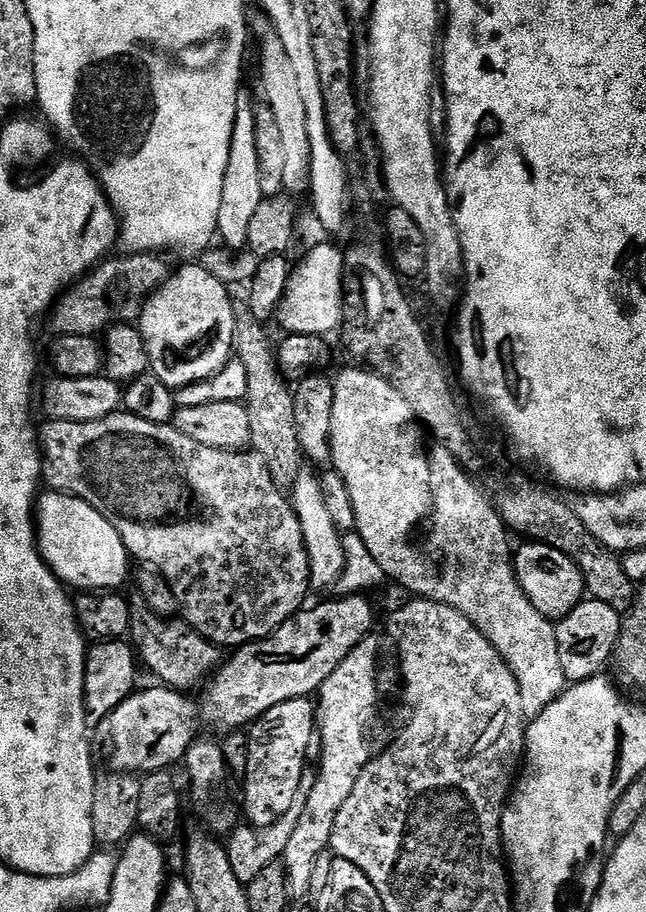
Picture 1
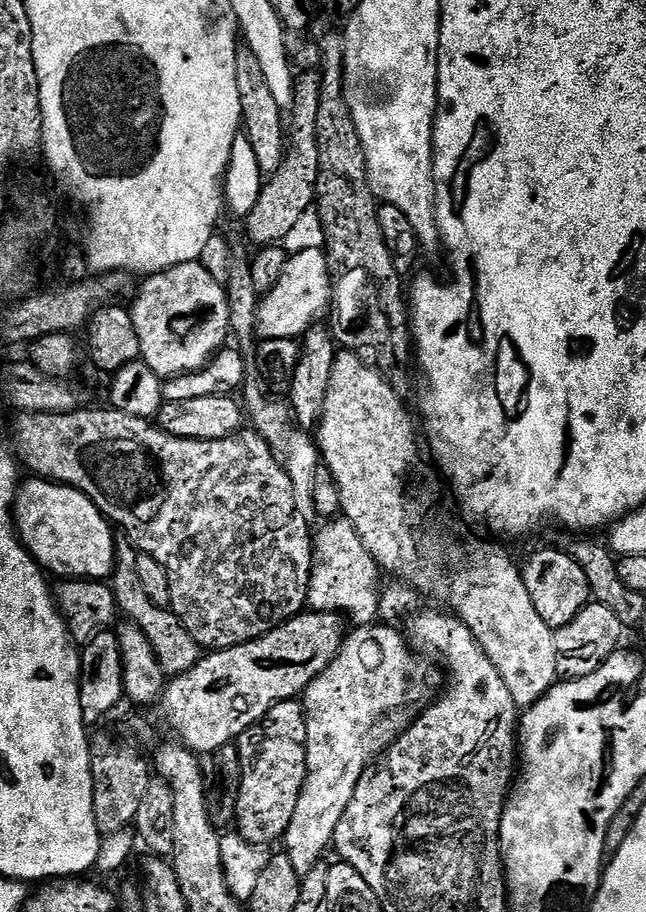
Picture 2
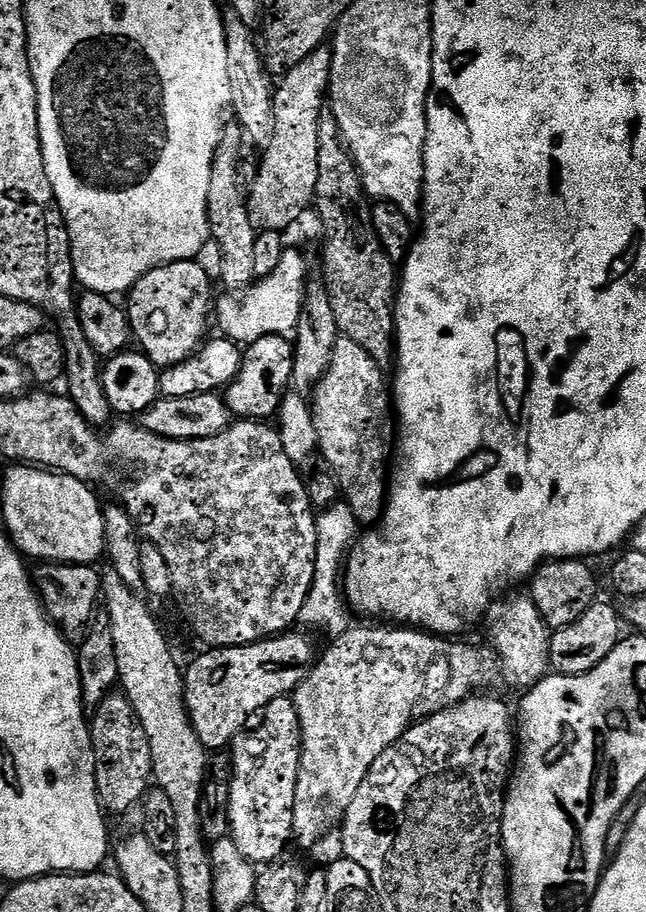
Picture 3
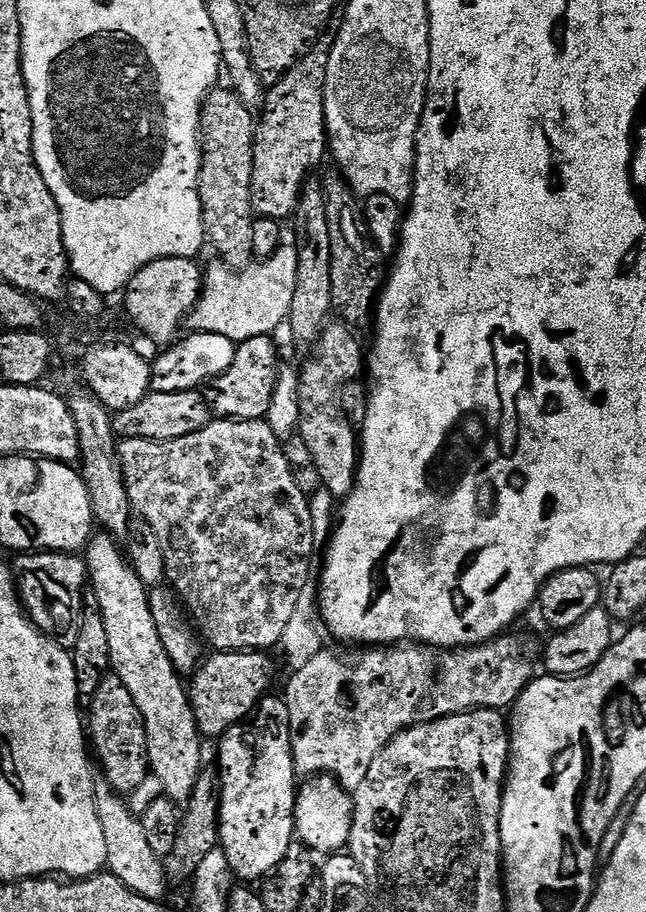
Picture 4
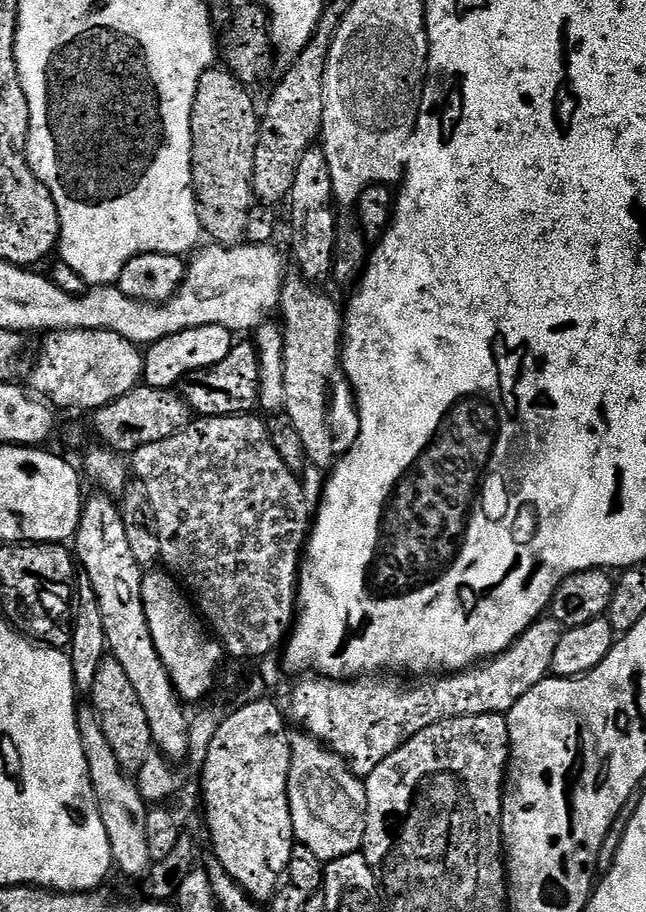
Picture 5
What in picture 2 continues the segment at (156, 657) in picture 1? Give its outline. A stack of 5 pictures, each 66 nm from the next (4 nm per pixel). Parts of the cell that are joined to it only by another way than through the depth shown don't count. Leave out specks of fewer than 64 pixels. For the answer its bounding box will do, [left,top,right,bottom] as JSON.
[110,534,202,676]

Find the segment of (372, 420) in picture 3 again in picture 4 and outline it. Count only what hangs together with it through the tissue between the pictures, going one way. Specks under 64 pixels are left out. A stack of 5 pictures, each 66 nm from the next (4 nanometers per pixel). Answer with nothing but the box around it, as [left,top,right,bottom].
[298,322,366,498]

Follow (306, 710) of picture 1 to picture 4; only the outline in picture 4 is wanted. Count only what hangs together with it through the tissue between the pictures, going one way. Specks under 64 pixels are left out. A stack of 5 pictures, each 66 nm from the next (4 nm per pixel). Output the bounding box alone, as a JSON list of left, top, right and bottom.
[219,695,298,881]

